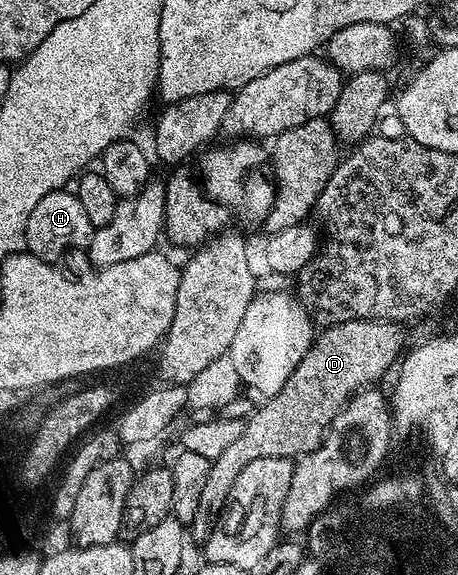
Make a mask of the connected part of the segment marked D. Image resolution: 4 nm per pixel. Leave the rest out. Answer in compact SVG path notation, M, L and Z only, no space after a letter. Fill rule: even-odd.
M353 320L336 326L328 326L323 335L316 337L311 350L305 352L301 364L285 380L281 392L270 395L263 407L261 405L244 421L241 436L234 444L229 444L221 456L211 459L209 477L205 488L201 488L201 504L197 504L197 516L189 524L189 534L206 543L211 531L216 529L217 519L227 505L233 480L253 460L262 458L298 459L313 452L323 443L327 429L351 395L370 387L391 365L400 361L399 349L403 346L403 334L398 322L366 322Z

